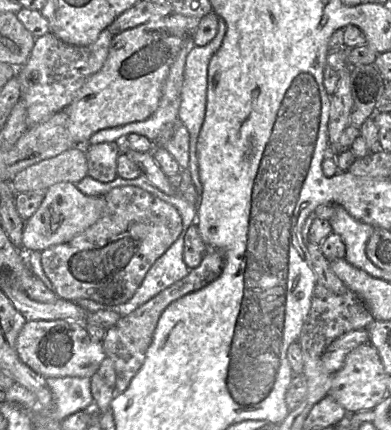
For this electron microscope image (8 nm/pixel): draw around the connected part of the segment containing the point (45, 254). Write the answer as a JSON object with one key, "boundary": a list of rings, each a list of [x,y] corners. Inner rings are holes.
{"boundary":[[[115,187],[103,197],[106,201],[105,211],[93,225],[70,241],[41,252],[43,270],[53,285],[53,292],[59,298],[73,302],[90,299],[105,305],[127,302],[154,262],[176,241],[182,231],[182,218],[178,210],[140,187]]]}

